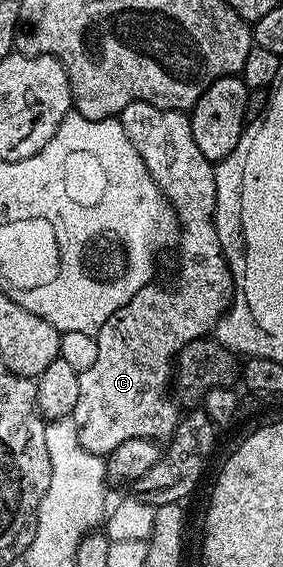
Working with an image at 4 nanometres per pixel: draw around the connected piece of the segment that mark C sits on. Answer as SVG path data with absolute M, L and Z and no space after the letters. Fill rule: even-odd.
M137 100L124 106L120 119L124 126L124 134L128 134L128 142L136 146L136 154L144 158L148 174L158 183L158 188L174 207L176 224L180 229L176 236L178 277L174 280L174 288L161 288L158 282L151 282L145 288L141 288L127 304L120 306L120 310L116 310L116 314L112 314L112 318L108 318L108 322L104 322L104 326L98 328L96 363L78 374L80 398L76 398L72 419L84 450L103 458L109 456L112 450L116 450L120 442L128 442L128 438L166 442L173 437L180 419L180 408L172 395L175 357L185 344L209 337L217 329L219 318L230 307L236 295L234 279L222 256L220 238L214 229L214 164L208 158L204 158L204 154L200 154L196 138L192 138L189 115Z

